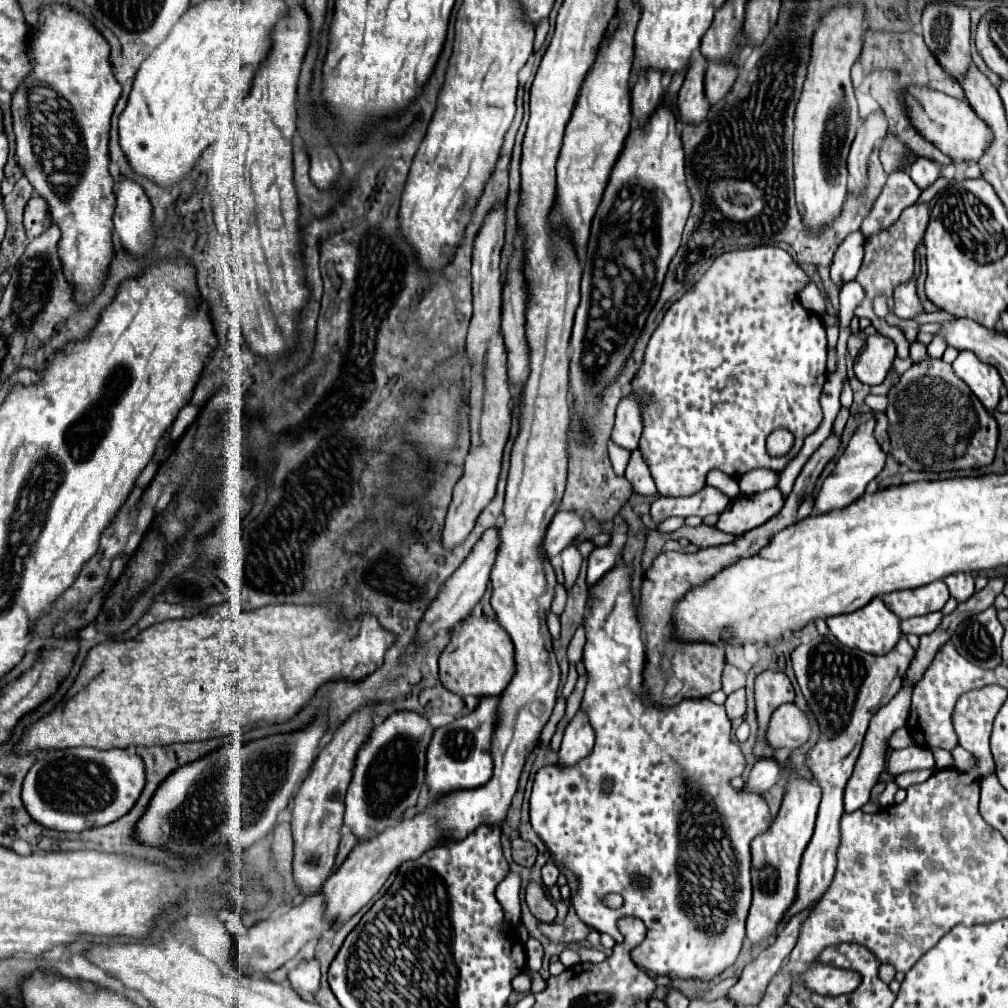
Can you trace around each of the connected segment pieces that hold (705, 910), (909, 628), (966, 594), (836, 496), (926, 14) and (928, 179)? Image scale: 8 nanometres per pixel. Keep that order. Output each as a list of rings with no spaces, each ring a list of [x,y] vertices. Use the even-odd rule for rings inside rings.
[[[619,561],[611,571],[603,575],[603,579],[589,589],[589,601],[587,601],[587,613],[585,613],[585,649],[583,649],[583,665],[587,671],[587,687],[583,693],[583,701],[579,711],[589,717],[589,723],[595,731],[595,747],[589,757],[579,761],[573,767],[561,767],[561,765],[547,765],[537,771],[533,793],[531,793],[531,825],[533,831],[539,835],[539,839],[547,845],[553,859],[567,869],[567,877],[575,875],[579,881],[577,893],[571,897],[571,903],[579,915],[579,919],[601,931],[611,935],[617,943],[623,943],[623,935],[617,927],[619,919],[623,917],[637,917],[647,927],[647,937],[643,943],[639,943],[635,949],[631,949],[631,959],[645,971],[651,971],[655,975],[663,975],[675,981],[701,981],[709,983],[717,979],[727,967],[731,967],[741,951],[743,945],[743,927],[747,921],[747,911],[751,907],[751,849],[749,843],[755,839],[755,835],[769,829],[773,817],[769,813],[769,807],[761,795],[753,795],[749,791],[737,791],[731,787],[731,777],[741,775],[745,769],[745,755],[739,749],[739,745],[731,739],[731,721],[725,715],[723,705],[715,705],[709,699],[683,699],[681,703],[673,707],[655,707],[645,703],[645,687],[643,687],[643,671],[645,671],[645,645],[641,641],[641,623],[637,609],[633,605],[631,595],[631,575],[633,569],[627,567],[623,561]],[[611,781],[611,789],[603,789],[603,783]],[[635,877],[645,877],[647,885],[639,887],[635,885]],[[607,893],[619,893],[623,897],[623,907],[619,909],[607,909],[601,899]]]
[[[935,611],[935,613],[929,613],[929,615],[923,615],[923,617],[911,617],[911,619],[903,619],[901,621],[901,631],[907,635],[907,633],[915,633],[915,635],[927,635],[931,631],[935,631],[939,627],[943,619],[943,613],[941,611]]]
[[[953,573],[953,575],[947,575],[943,581],[947,583],[951,597],[955,597],[957,601],[967,601],[975,593],[971,573]]]
[[[871,417],[869,421],[861,423],[855,431],[855,435],[851,437],[845,453],[839,457],[833,473],[823,481],[823,487],[819,491],[819,495],[815,497],[815,511],[819,513],[829,513],[833,509],[843,509],[849,507],[855,499],[859,499],[865,493],[865,487],[871,479],[875,479],[879,475],[879,471],[885,465],[885,453],[881,451],[879,443],[873,437],[873,427],[875,427],[875,419]]]
[[[933,3],[927,5],[923,11],[923,39],[929,51],[935,55],[939,65],[955,79],[963,81],[963,75],[971,67],[971,19],[965,7],[953,3]]]
[[[919,157],[919,159],[911,165],[911,169],[909,169],[911,179],[915,181],[915,185],[917,185],[921,191],[925,191],[929,185],[933,185],[933,183],[937,181],[939,173],[941,173],[941,167],[939,167],[935,161],[925,159],[925,157]]]

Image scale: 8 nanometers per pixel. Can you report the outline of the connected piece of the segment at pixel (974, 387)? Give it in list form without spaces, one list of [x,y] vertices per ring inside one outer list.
[[[961,351],[953,361],[955,375],[969,385],[969,389],[977,395],[977,399],[985,405],[989,413],[993,413],[999,405],[999,391],[1003,387],[999,371],[989,363],[983,363],[971,351]]]

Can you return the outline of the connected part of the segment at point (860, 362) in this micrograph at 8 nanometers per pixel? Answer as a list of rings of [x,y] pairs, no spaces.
[[[871,335],[855,359],[855,375],[865,385],[881,385],[891,369],[893,359],[893,341],[883,335]]]

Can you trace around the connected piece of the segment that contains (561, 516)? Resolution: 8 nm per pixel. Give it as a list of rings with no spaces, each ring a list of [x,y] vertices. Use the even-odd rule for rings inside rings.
[[[557,511],[541,543],[541,551],[547,559],[557,557],[571,541],[583,531],[583,519],[571,511]]]

